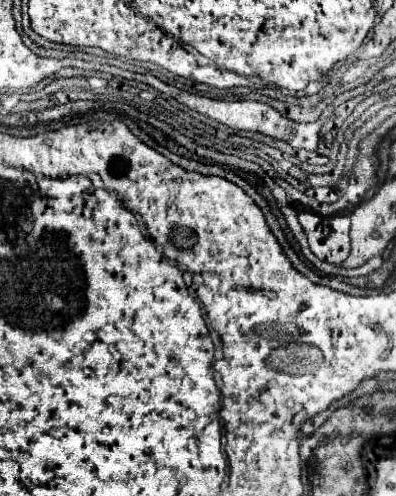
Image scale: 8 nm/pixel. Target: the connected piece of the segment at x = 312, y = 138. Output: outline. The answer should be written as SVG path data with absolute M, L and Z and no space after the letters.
M177 90L175 92L175 98L179 102L183 102L185 106L201 112L201 114L207 114L209 118L217 120L217 122L223 122L235 130L251 130L251 132L261 132L261 134L267 134L271 138L277 138L277 140L283 140L287 144L291 144L293 148L303 148L303 150L315 150L317 148L317 142L319 142L319 130L323 126L323 122L329 118L329 108L321 114L321 118L313 124L299 124L299 122L293 122L289 120L287 116L281 116L273 106L265 104L265 102L255 102L255 100L233 100L233 102L227 102L227 100L211 100L211 98L205 98L205 96L197 96L197 94L189 94L189 92L181 92Z

